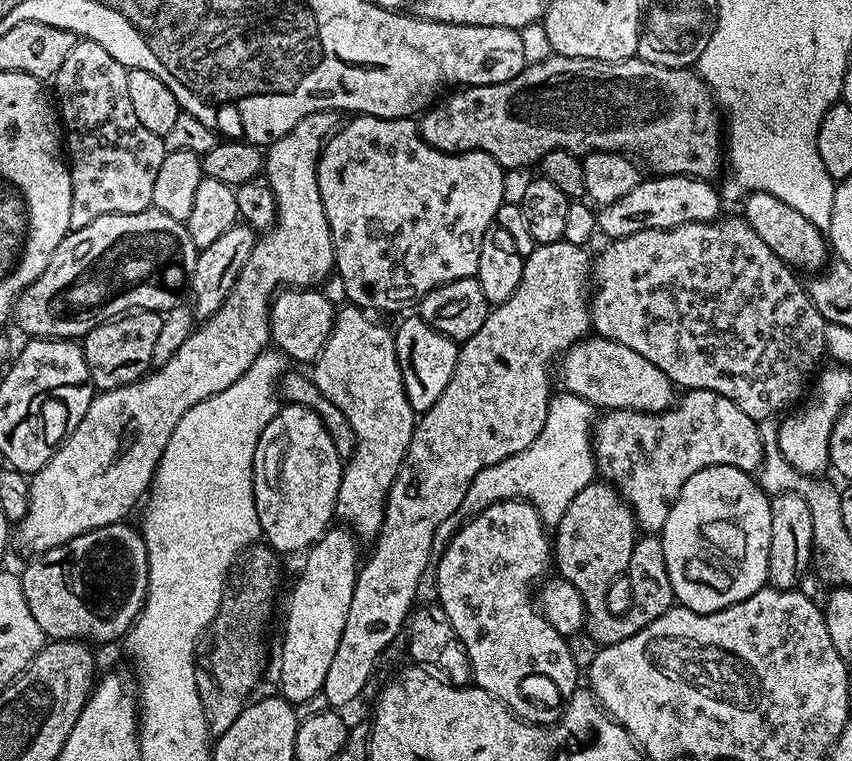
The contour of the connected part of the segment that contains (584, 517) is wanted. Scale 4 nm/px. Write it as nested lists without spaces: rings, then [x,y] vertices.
[[[593,482],[580,491],[578,498],[570,502],[562,522],[554,528],[554,568],[559,579],[570,582],[586,606],[588,623],[586,633],[598,645],[622,642],[622,638],[638,634],[650,622],[662,618],[674,606],[670,574],[666,570],[666,554],[658,556],[658,578],[646,578],[638,584],[638,598],[625,616],[610,614],[606,606],[608,587],[619,576],[625,575],[628,563],[634,554],[638,539],[636,516],[628,501],[611,483]]]

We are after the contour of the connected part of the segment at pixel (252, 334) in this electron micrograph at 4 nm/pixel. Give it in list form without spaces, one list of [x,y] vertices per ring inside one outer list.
[[[315,112],[302,118],[302,122],[294,126],[294,130],[267,145],[263,175],[274,190],[276,223],[257,239],[226,302],[222,302],[222,306],[209,320],[193,328],[189,337],[165,365],[149,371],[126,386],[110,388],[93,395],[82,422],[78,422],[76,429],[56,449],[50,462],[46,462],[46,466],[42,466],[31,477],[28,485],[29,508],[14,528],[15,539],[20,539],[21,546],[32,552],[28,554],[45,552],[98,526],[121,523],[127,517],[124,515],[136,503],[139,505],[147,493],[152,476],[160,464],[162,450],[166,450],[166,442],[170,442],[170,434],[174,434],[174,426],[178,426],[182,414],[186,414],[190,406],[198,406],[198,402],[226,390],[226,386],[234,386],[234,382],[238,382],[238,378],[242,378],[242,374],[250,370],[254,358],[258,358],[258,354],[269,347],[268,313],[278,289],[281,286],[320,286],[328,275],[333,275],[336,251],[330,234],[330,222],[322,206],[322,194],[318,190],[318,162],[328,137],[337,131],[336,118],[336,112]]]

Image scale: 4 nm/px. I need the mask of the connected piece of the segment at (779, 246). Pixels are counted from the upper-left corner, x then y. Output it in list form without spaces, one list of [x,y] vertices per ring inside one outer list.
[[[749,192],[743,199],[743,219],[752,225],[758,238],[762,238],[762,242],[766,242],[766,246],[770,246],[770,250],[774,250],[774,254],[778,254],[778,258],[782,258],[785,264],[796,270],[820,270],[829,263],[830,244],[825,233],[818,226],[814,226],[810,218],[805,218],[798,210],[794,210],[794,206],[786,206],[786,202],[765,192]]]

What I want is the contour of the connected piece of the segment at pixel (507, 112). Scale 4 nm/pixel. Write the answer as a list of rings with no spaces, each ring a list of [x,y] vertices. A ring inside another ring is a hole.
[[[555,54],[548,59],[525,66],[517,76],[510,78],[501,84],[477,84],[465,87],[463,90],[456,90],[451,93],[448,101],[437,103],[427,109],[419,117],[418,127],[420,137],[427,142],[430,147],[437,148],[439,152],[485,152],[490,154],[500,163],[500,167],[505,170],[524,170],[535,165],[550,150],[566,150],[577,154],[587,154],[589,152],[618,152],[621,154],[631,154],[633,157],[645,160],[653,169],[653,173],[662,176],[697,176],[700,180],[709,182],[715,181],[715,176],[719,174],[720,167],[726,164],[726,140],[722,135],[722,112],[716,103],[715,96],[708,83],[695,71],[688,68],[667,68],[651,64],[639,58],[630,60],[619,60],[618,62],[606,62],[605,60],[575,60],[569,56],[557,56]]]

